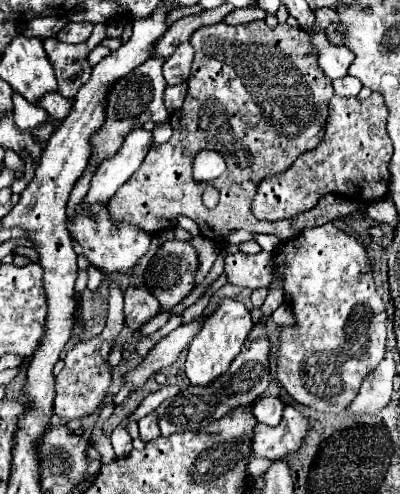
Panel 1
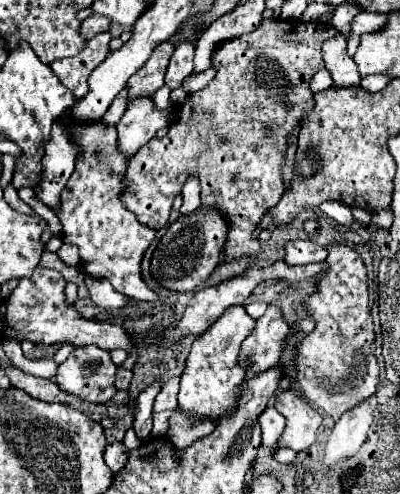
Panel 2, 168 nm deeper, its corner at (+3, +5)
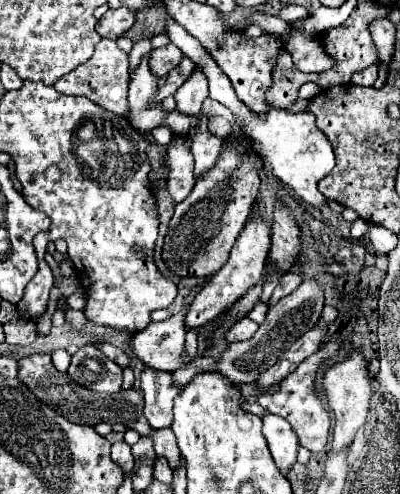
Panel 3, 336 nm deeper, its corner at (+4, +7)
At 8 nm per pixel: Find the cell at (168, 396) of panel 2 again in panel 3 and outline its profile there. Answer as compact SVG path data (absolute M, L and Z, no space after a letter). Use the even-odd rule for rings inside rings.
M314 279L304 281L300 285L300 289L296 289L296 293L290 293L288 297L284 297L276 305L272 305L272 309L266 315L266 321L260 325L260 329L254 333L252 339L232 343L222 359L196 357L184 369L178 369L178 373L174 373L172 377L174 377L174 381L178 381L178 385L188 385L194 375L218 369L232 383L254 383L260 373L264 373L268 367L272 367L288 347L292 347L306 331L310 331L318 323L322 309L324 309L324 291L320 289L320 283Z

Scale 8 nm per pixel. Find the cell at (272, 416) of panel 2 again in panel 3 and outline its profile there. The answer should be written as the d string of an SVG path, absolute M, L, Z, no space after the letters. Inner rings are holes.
M262 417L264 421L264 437L268 441L268 449L274 457L276 467L280 469L280 473L288 473L298 457L298 437L292 431L292 427L288 425L288 421L284 421L282 417Z

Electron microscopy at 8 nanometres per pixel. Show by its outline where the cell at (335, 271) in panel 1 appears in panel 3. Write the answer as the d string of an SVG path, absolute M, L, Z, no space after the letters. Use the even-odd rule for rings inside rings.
M354 353L350 359L336 363L334 367L330 367L324 373L324 387L326 387L326 397L328 403L334 411L336 423L334 423L334 439L332 439L332 451L340 453L342 449L350 447L356 431L366 423L366 415L368 415L368 405L370 405L370 377L368 377L368 369L364 365L364 355Z

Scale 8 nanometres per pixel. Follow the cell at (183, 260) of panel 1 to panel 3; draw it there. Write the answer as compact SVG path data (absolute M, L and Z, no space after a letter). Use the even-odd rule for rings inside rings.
M234 139L222 143L216 165L202 173L192 193L176 205L162 251L170 271L182 277L212 277L228 261L236 237L250 219L260 189L260 169L262 165L250 155L250 151L238 151Z

